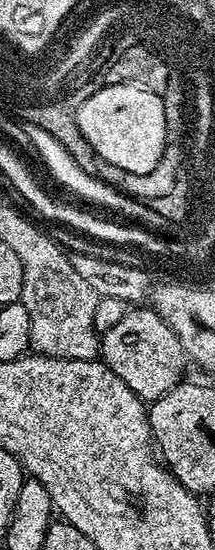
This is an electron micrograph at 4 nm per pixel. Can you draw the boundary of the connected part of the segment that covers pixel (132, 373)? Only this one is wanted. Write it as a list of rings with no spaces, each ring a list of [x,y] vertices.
[[[146,308],[127,309],[124,320],[120,320],[120,324],[108,328],[108,332],[101,335],[100,358],[108,368],[112,368],[112,372],[116,372],[116,376],[120,376],[120,380],[124,380],[124,384],[128,384],[128,388],[132,388],[132,392],[137,398],[149,404],[155,402],[160,396],[164,396],[164,392],[168,392],[183,381],[182,369],[188,366],[188,359],[176,332],[172,332],[172,328],[168,328],[168,324],[158,315],[157,310],[142,309]]]

